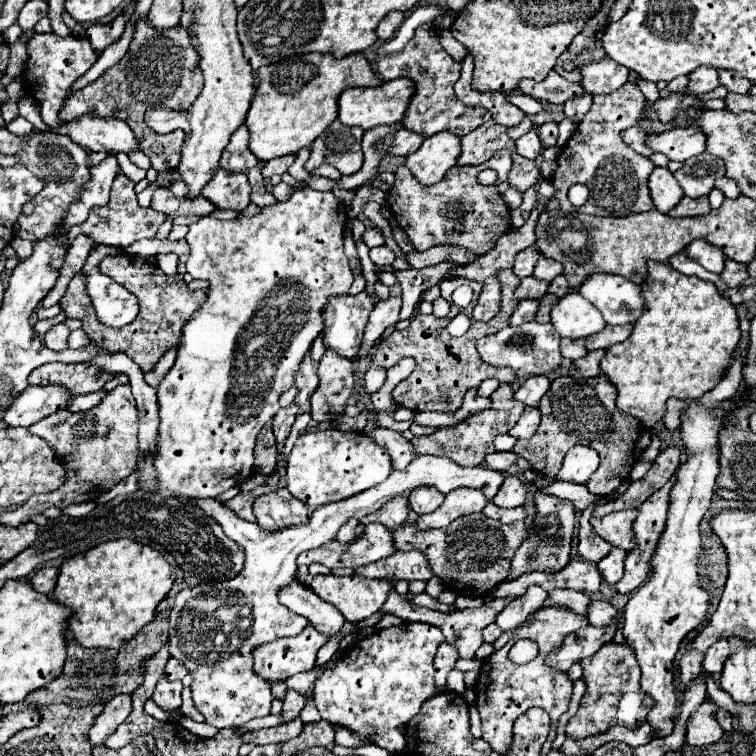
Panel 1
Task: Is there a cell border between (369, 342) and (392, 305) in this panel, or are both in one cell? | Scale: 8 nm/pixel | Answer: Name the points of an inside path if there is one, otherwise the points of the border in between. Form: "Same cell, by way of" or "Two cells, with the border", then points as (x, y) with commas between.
Same cell, by way of (377, 322)

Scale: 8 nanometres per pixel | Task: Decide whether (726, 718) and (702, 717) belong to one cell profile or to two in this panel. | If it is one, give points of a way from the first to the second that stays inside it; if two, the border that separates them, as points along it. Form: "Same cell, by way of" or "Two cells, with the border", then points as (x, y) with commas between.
Two cells, with the border (714, 705), (714, 716), (716, 718), (716, 721), (720, 724), (720, 727), (722, 727), (722, 729), (724, 729), (725, 732)

